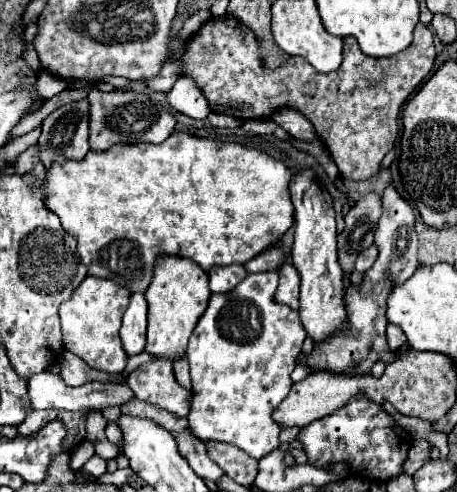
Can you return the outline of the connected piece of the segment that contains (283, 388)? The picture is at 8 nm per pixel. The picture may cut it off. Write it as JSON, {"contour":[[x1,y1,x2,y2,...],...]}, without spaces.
{"contour":[[249,273,235,289,227,293,211,293,209,305,195,325,187,345,193,381,191,411,187,415,191,433,205,443,221,441,237,445,255,459,261,459,279,447,281,425,273,421,273,411,293,387,291,373,307,337,303,325,299,325,299,313,275,301,275,289,277,273]]}

